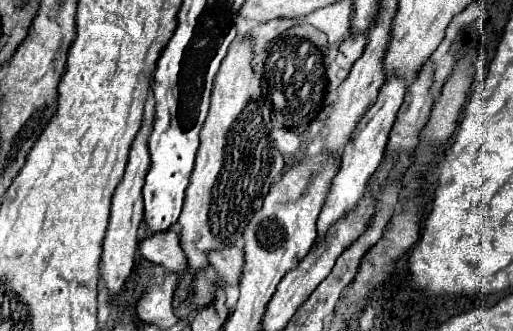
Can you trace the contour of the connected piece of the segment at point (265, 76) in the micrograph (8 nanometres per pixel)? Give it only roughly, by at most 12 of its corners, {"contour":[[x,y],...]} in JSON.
{"contour":[[308,23],[268,45],[274,129],[302,135],[324,109],[326,35]]}

